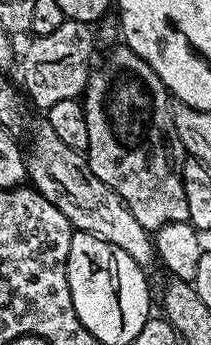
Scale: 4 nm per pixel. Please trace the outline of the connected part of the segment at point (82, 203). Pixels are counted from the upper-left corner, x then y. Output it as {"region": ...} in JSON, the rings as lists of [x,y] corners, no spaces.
{"region":[[[40,122],[36,133],[34,132],[35,128],[31,133],[31,136],[33,135],[32,149],[27,149],[26,152],[26,176],[31,187],[41,192],[54,206],[58,206],[58,210],[62,210],[62,214],[66,214],[66,218],[72,223],[75,231],[94,234],[98,238],[126,250],[126,254],[130,254],[130,258],[134,262],[138,262],[141,268],[151,269],[150,266],[157,259],[157,255],[156,245],[149,229],[144,228],[142,222],[138,222],[138,218],[134,218],[134,214],[130,214],[130,210],[124,205],[124,199],[110,186],[106,186],[106,182],[102,182],[102,178],[98,178],[98,174],[94,174],[94,170],[90,170],[87,155],[70,150],[70,146],[66,146],[66,142],[62,142],[62,138],[58,138],[58,134],[54,134],[54,130],[50,130],[47,122]]]}

